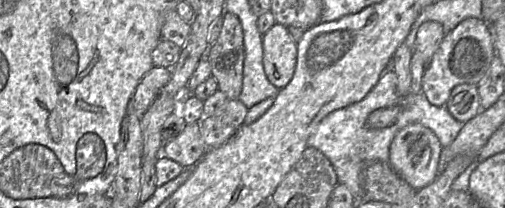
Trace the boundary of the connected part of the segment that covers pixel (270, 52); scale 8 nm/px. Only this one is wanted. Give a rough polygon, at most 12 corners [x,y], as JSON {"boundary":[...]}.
{"boundary":[[275,23],[262,38],[263,65],[279,90],[291,81],[297,43]]}

